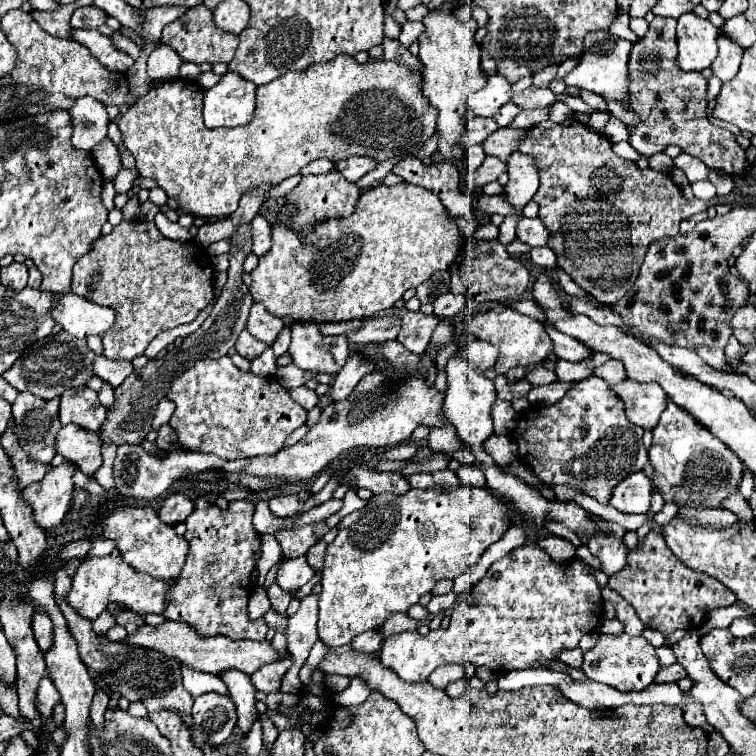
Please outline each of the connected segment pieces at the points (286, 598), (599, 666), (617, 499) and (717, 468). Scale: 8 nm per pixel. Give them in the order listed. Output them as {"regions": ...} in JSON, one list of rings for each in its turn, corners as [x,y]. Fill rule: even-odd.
{"regions":[[[[272,583],[272,585],[268,587],[268,597],[270,597],[270,601],[272,601],[272,609],[278,611],[278,613],[286,613],[286,607],[288,607],[290,601],[292,601],[292,595],[286,593],[284,589],[280,589],[276,583]]],[[[628,633],[622,635],[600,635],[596,645],[590,651],[584,651],[582,667],[586,677],[608,683],[614,689],[620,691],[642,691],[650,683],[654,683],[654,677],[660,669],[656,649],[644,639],[644,637],[632,637]]],[[[638,471],[618,483],[612,491],[610,505],[622,513],[646,513],[650,509],[652,499],[652,485],[648,477]]],[[[668,399],[660,423],[652,429],[652,433],[654,439],[648,453],[656,469],[654,483],[660,489],[664,501],[700,503],[698,497],[708,497],[708,507],[720,507],[722,499],[736,493],[744,471],[742,461],[704,425],[686,413],[686,409]]]]}

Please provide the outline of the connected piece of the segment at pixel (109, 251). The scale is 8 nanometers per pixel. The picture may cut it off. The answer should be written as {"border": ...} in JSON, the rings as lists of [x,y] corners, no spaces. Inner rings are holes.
{"border":[[[122,221],[112,229],[110,235],[100,235],[90,251],[80,257],[74,265],[72,275],[72,293],[86,297],[98,305],[112,307],[116,311],[116,325],[102,337],[104,343],[104,355],[108,359],[128,359],[132,361],[136,355],[142,355],[148,343],[166,329],[192,323],[198,313],[212,301],[214,297],[214,269],[210,263],[210,257],[206,249],[194,241],[180,243],[166,239],[154,221]]]}

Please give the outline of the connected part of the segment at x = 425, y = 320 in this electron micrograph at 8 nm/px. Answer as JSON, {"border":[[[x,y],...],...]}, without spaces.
{"border":[[[385,309],[373,315],[373,317],[383,317],[386,315],[398,315],[402,319],[402,329],[398,333],[398,339],[408,351],[412,353],[422,353],[430,341],[432,331],[438,325],[438,317],[434,315],[424,315],[424,313],[412,313],[408,309]]]}

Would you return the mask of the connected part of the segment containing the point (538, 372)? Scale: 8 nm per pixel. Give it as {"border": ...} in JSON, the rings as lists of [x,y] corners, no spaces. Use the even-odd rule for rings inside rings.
{"border":[[[536,367],[534,371],[528,373],[526,381],[530,381],[534,387],[536,385],[548,385],[548,383],[554,383],[556,381],[556,373],[550,371],[550,369],[542,369],[542,367]]]}

